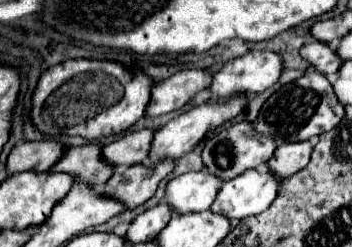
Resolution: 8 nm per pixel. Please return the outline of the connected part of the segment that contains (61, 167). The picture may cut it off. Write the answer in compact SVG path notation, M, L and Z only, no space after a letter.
M99 143L71 147L65 151L61 161L51 171L71 173L77 179L89 181L89 185L97 185L101 189L115 171L115 167L103 159L101 149L103 149L103 145L99 145Z

